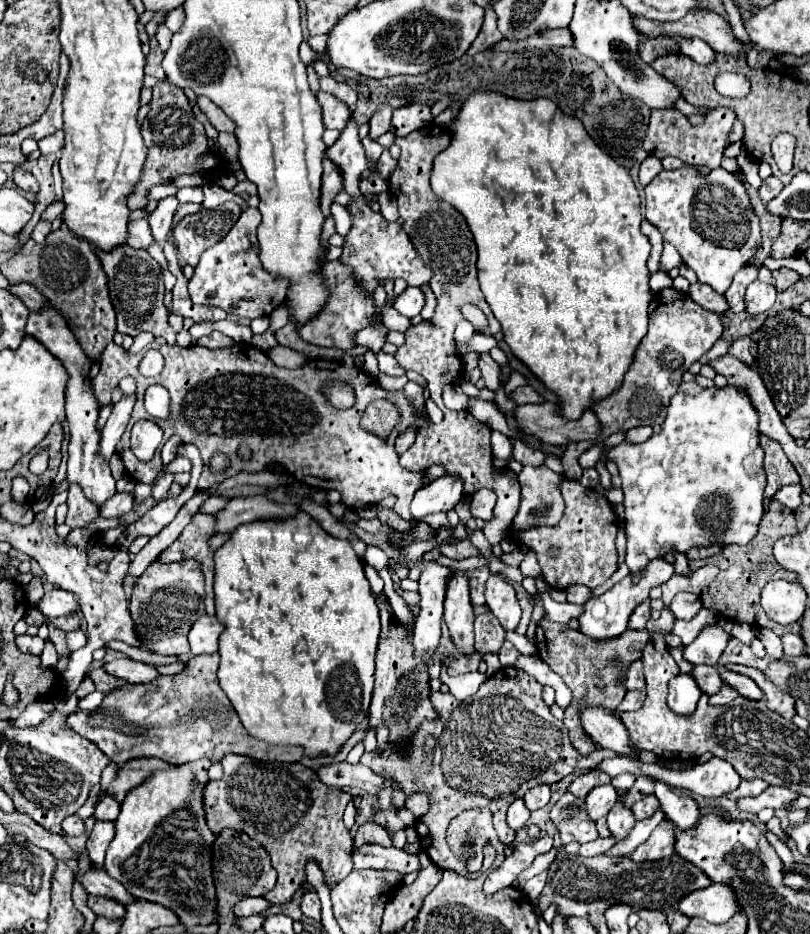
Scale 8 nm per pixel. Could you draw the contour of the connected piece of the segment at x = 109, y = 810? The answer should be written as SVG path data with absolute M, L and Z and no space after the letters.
M104 796L104 800L96 806L96 820L116 820L120 812L120 802L114 800L114 796Z

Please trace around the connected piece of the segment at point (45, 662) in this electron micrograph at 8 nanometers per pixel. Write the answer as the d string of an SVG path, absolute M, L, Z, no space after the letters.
M46 640L44 650L42 650L42 666L56 672L56 660L58 660L58 654L56 654L56 650L54 650L52 646L54 646L54 644L52 644L50 640Z

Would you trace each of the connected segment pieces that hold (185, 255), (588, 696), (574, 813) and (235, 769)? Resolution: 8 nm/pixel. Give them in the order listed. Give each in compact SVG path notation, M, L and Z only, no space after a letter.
M224 202L218 208L184 216L172 230L178 258L190 266L196 266L200 254L220 242L230 232L240 214L242 210L238 204Z
M546 618L538 622L536 626L538 654L564 680L564 684L572 692L572 702L564 712L564 724L570 732L574 748L580 754L590 754L596 750L594 740L590 738L588 732L584 732L582 722L578 720L578 712L582 712L582 700L586 700L586 704L598 704L602 708L618 708L618 704L624 698L624 690L622 686L618 686L618 668L614 666L614 662L616 658L620 658L624 664L638 660L646 642L648 642L646 630L626 630L622 636L616 636L614 640L598 640L598 644L594 644L594 640L582 636L580 630L568 628L568 624L556 624Z
M564 792L560 800L550 810L550 822L556 826L562 844L568 844L572 840L584 844L594 838L598 838L596 824L586 816L586 804L584 800L578 800L572 796L572 792Z
M230 754L222 758L222 766L224 776L208 782L202 794L206 824L214 834L226 826L240 830L266 848L278 872L276 886L264 896L268 902L282 904L292 898L306 880L304 864L310 856L318 860L330 888L350 874L350 850L354 842L342 820L346 804L350 802L348 792L322 784L314 770L298 762L262 762L250 760L250 756Z

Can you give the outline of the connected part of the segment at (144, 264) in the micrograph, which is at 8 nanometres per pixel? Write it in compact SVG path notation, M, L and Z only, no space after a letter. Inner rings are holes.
M120 244L114 252L102 252L96 248L96 256L102 262L102 268L108 276L112 304L118 316L118 332L136 336L140 332L152 332L156 336L166 338L168 344L176 342L176 332L168 324L168 310L162 302L164 298L164 282L160 264L146 252L130 248L128 244ZM124 262L124 266L120 266Z

